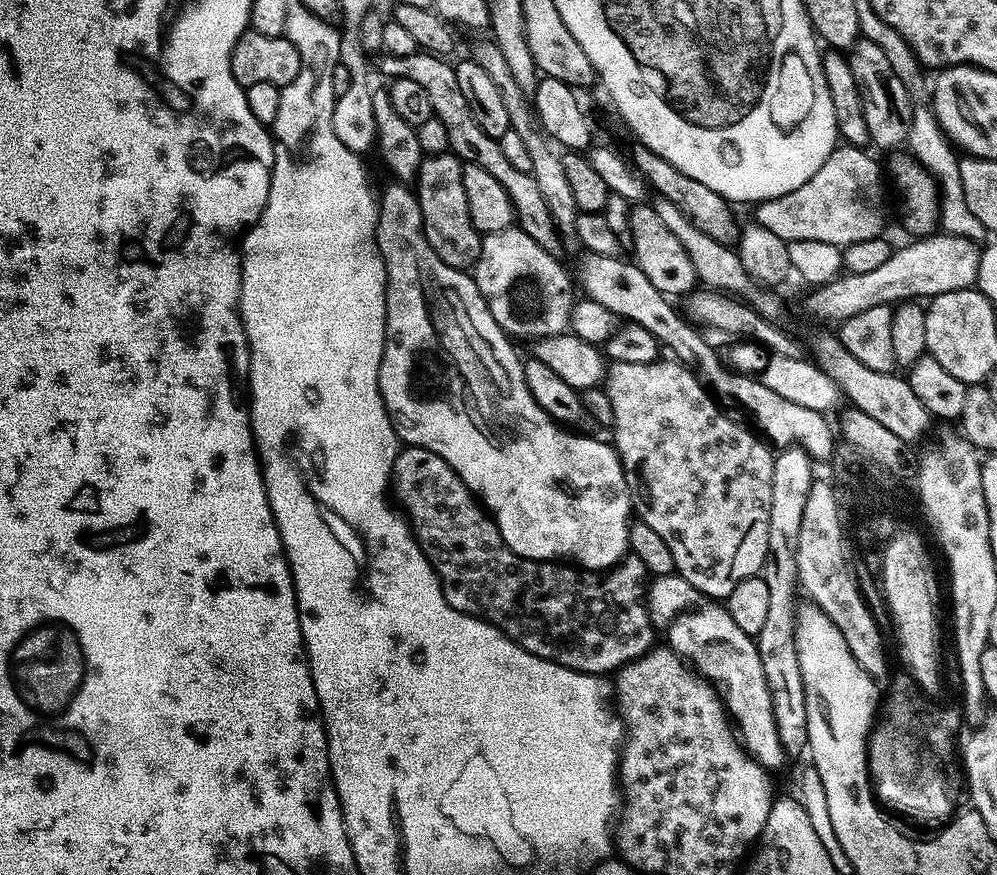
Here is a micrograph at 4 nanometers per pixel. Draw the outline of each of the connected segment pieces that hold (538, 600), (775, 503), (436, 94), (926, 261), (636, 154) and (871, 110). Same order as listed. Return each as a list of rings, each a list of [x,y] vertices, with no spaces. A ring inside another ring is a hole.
[[[408,446],[396,455],[390,492],[440,579],[446,602],[454,606],[454,610],[462,610],[493,624],[515,644],[530,650],[530,654],[538,658],[595,676],[615,673],[653,647],[654,629],[648,613],[650,574],[646,566],[642,566],[642,558],[629,554],[615,568],[601,574],[564,562],[527,560],[514,554],[506,546],[496,521],[472,495],[462,478],[458,478],[442,457],[425,448]]]
[[[795,446],[777,451],[774,456],[774,478],[772,479],[772,489],[770,490],[770,534],[768,535],[768,553],[764,559],[764,567],[762,569],[762,575],[769,592],[769,605],[767,617],[762,625],[762,630],[756,635],[756,649],[758,654],[762,658],[762,670],[766,670],[766,682],[770,686],[770,698],[772,699],[772,705],[774,706],[774,722],[778,726],[778,738],[782,742],[785,753],[789,757],[805,755],[808,747],[808,723],[806,722],[806,694],[804,693],[804,683],[802,682],[802,666],[798,666],[798,646],[796,645],[796,609],[798,607],[798,599],[796,600],[796,592],[798,596],[798,589],[800,588],[800,579],[798,578],[798,538],[802,531],[802,510],[806,510],[806,498],[810,494],[814,483],[814,475],[812,476],[812,467],[814,467],[814,461],[811,456],[802,448]]]
[[[417,50],[414,54],[390,55],[385,52],[377,53],[372,60],[373,67],[384,75],[387,79],[393,80],[398,77],[413,79],[414,82],[421,83],[430,94],[430,102],[433,115],[444,122],[446,132],[449,136],[449,149],[461,161],[476,164],[489,171],[510,195],[512,205],[515,208],[518,226],[524,232],[530,234],[532,238],[547,252],[559,253],[561,233],[553,222],[553,216],[546,206],[542,192],[538,189],[538,184],[531,173],[517,170],[506,159],[506,154],[501,150],[499,141],[486,134],[477,120],[473,116],[473,111],[466,103],[466,98],[459,89],[458,78],[455,67],[448,60],[437,56],[435,53]]]
[[[933,234],[908,240],[909,244],[897,247],[875,270],[867,274],[840,274],[828,284],[811,289],[804,300],[804,308],[816,320],[836,320],[854,318],[862,310],[871,310],[874,306],[896,306],[903,301],[919,301],[950,290],[962,290],[973,287],[978,274],[978,262],[981,245],[966,237],[947,234]]]
[[[637,143],[635,147],[632,156],[630,155],[631,163],[644,177],[647,185],[655,189],[657,195],[665,196],[667,200],[674,202],[674,206],[678,206],[678,210],[682,210],[682,214],[686,214],[686,218],[690,218],[690,222],[698,226],[698,230],[710,234],[710,238],[729,246],[737,243],[741,225],[736,224],[736,216],[732,213],[733,205],[729,200],[722,194],[710,190],[710,186],[702,186],[702,182],[690,178],[690,174],[682,174],[682,170],[670,166],[666,158],[654,154],[646,145]]]
[[[859,39],[847,53],[850,71],[854,73],[854,82],[858,82],[858,94],[862,98],[862,114],[866,114],[868,139],[880,148],[899,149],[907,141],[910,134],[910,94],[906,94],[906,86],[902,86],[898,74],[894,74],[886,53],[866,39]]]

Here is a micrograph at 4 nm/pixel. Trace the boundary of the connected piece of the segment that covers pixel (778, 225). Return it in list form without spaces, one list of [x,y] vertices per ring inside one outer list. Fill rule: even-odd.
[[[838,146],[826,158],[826,162],[798,190],[790,190],[790,194],[782,194],[778,198],[761,200],[755,205],[755,223],[766,226],[768,230],[778,234],[778,238],[786,241],[805,240],[806,242],[826,242],[845,249],[854,242],[866,242],[866,238],[881,235],[884,228],[884,180],[880,177],[880,168],[872,156],[864,153],[860,146]]]

